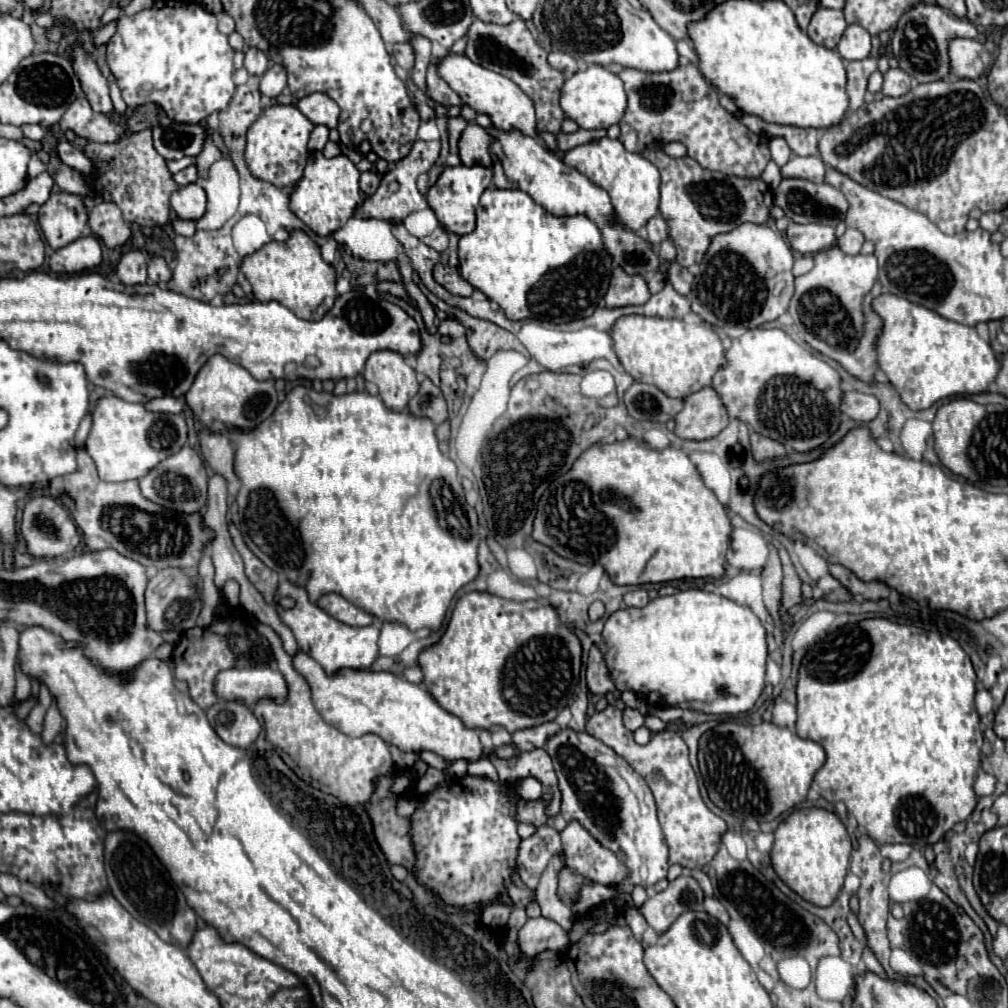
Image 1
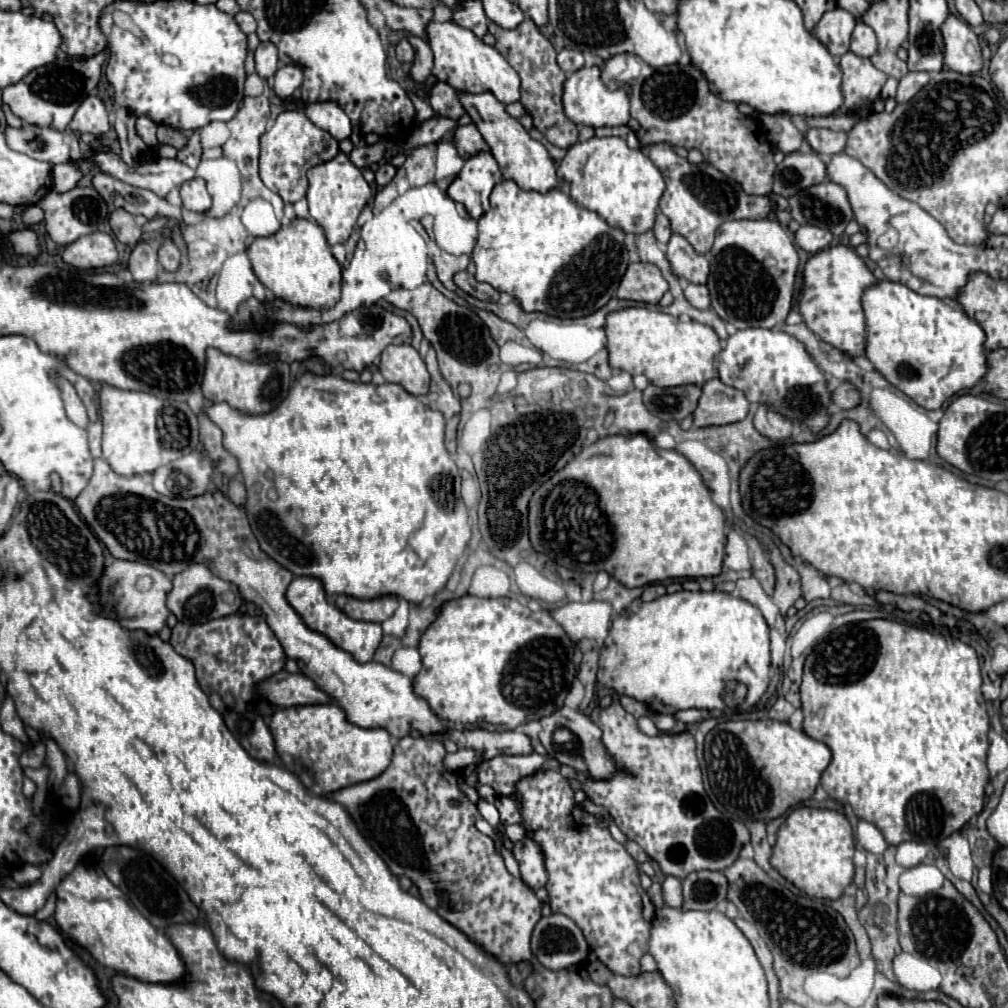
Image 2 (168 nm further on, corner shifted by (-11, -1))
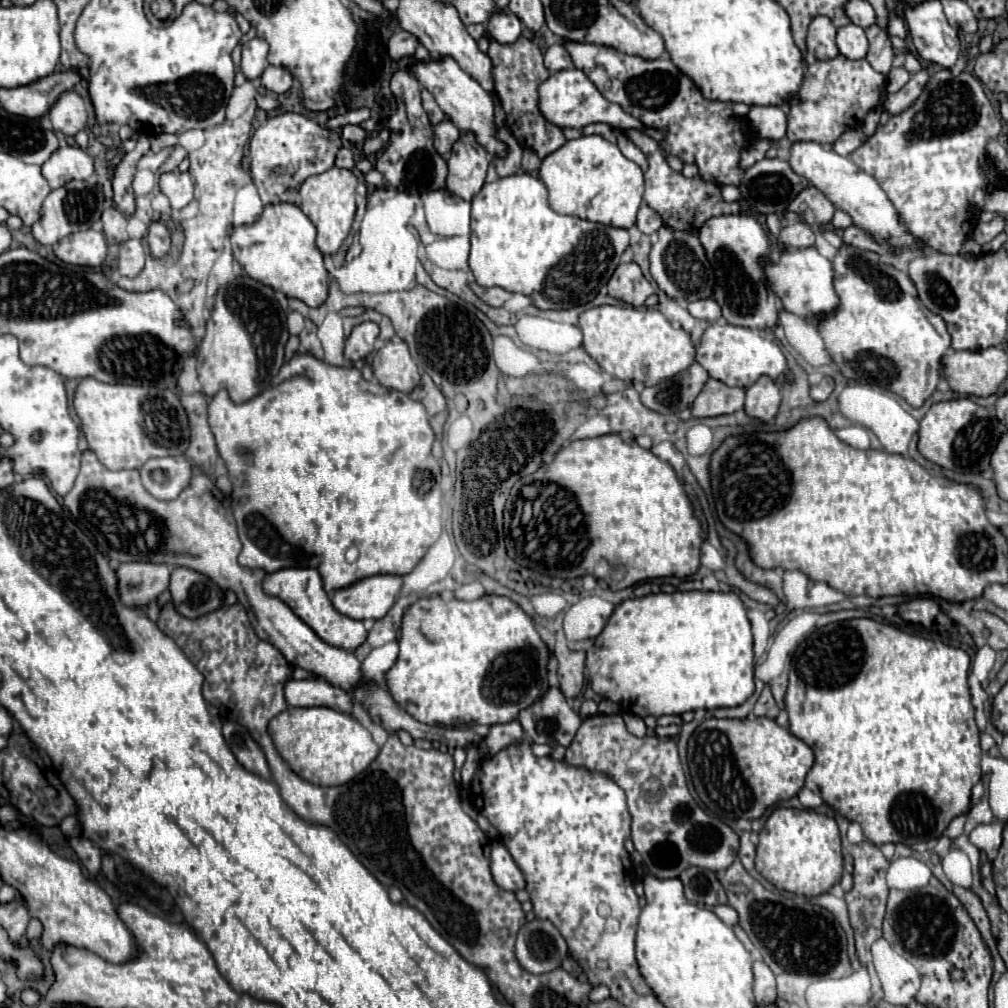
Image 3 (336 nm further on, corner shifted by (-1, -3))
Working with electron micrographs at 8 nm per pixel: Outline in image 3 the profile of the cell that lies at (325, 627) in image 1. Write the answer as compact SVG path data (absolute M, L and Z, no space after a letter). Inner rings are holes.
M284 568L284 570L272 572L264 580L264 588L266 588L266 594L276 596L286 606L290 606L292 612L302 622L306 622L324 642L328 642L328 644L332 644L336 648L350 650L350 652L354 652L358 646L362 646L366 642L368 632L366 632L364 624L360 620L348 618L348 616L334 610L328 594L322 588L322 580L320 580L320 576L318 576L318 572L314 568Z

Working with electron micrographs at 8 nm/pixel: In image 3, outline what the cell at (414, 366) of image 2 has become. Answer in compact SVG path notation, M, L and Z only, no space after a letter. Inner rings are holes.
M402 340L386 342L372 360L374 376L386 388L410 394L420 384L418 366Z

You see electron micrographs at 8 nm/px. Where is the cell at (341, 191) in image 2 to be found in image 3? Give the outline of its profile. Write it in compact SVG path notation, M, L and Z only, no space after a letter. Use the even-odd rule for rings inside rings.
M334 166L322 174L310 176L300 188L300 208L312 220L312 224L318 230L316 246L322 254L338 252L342 240L350 232L354 212L356 212L356 192L354 192L356 182L358 180L356 180L352 170L344 170L344 168Z

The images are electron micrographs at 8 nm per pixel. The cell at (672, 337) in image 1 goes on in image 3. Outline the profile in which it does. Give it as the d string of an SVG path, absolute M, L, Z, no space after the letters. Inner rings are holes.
M598 306L582 312L578 326L584 334L584 350L604 372L624 382L640 380L646 386L654 386L686 370L696 358L696 346L690 332L674 328L656 308L636 310L632 306Z

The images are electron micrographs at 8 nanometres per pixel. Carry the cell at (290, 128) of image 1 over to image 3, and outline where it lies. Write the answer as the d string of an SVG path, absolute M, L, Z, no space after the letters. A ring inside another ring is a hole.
M284 112L262 124L250 138L250 174L264 204L294 204L298 188L308 176L322 174L334 166L336 152L342 148L342 138L334 130L322 128L318 122Z

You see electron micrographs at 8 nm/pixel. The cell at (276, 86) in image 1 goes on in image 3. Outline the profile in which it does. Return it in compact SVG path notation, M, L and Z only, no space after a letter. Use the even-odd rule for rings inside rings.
M268 66L264 70L264 74L260 76L260 82L266 90L274 92L274 94L284 94L292 88L292 76L286 68L278 68L278 66Z

